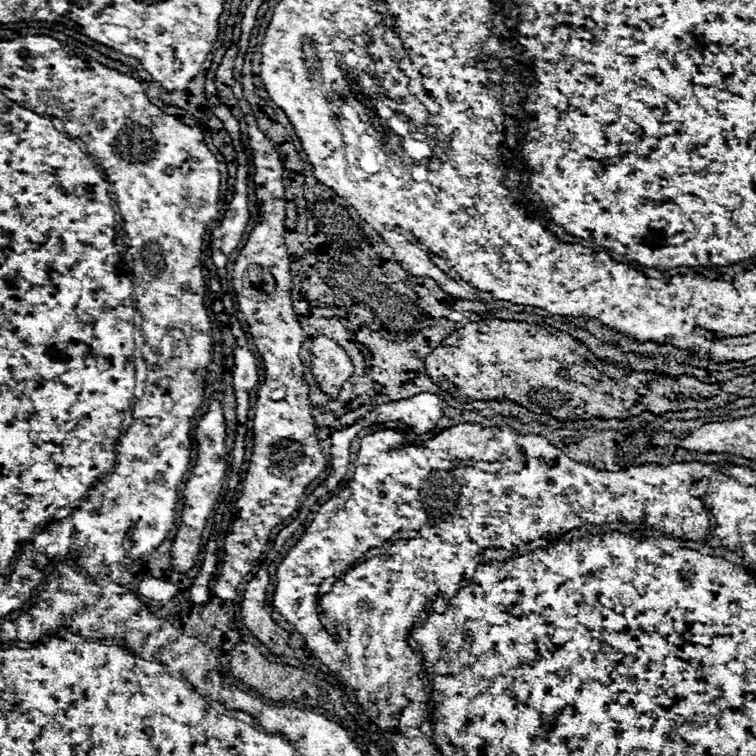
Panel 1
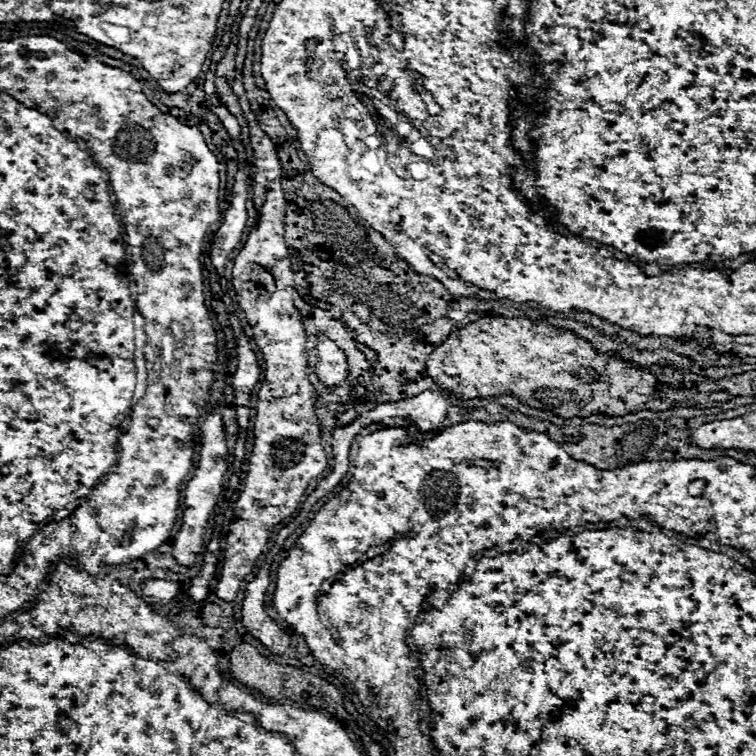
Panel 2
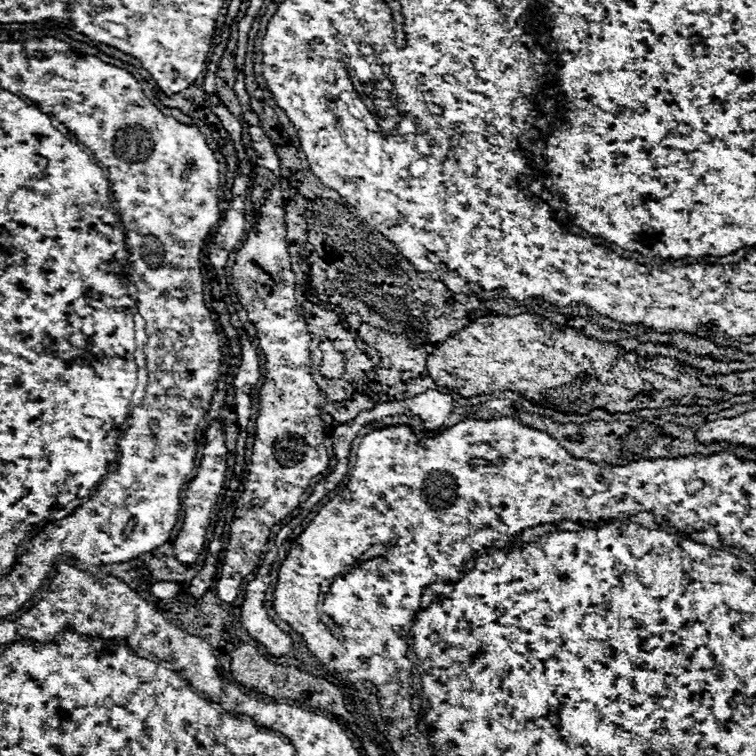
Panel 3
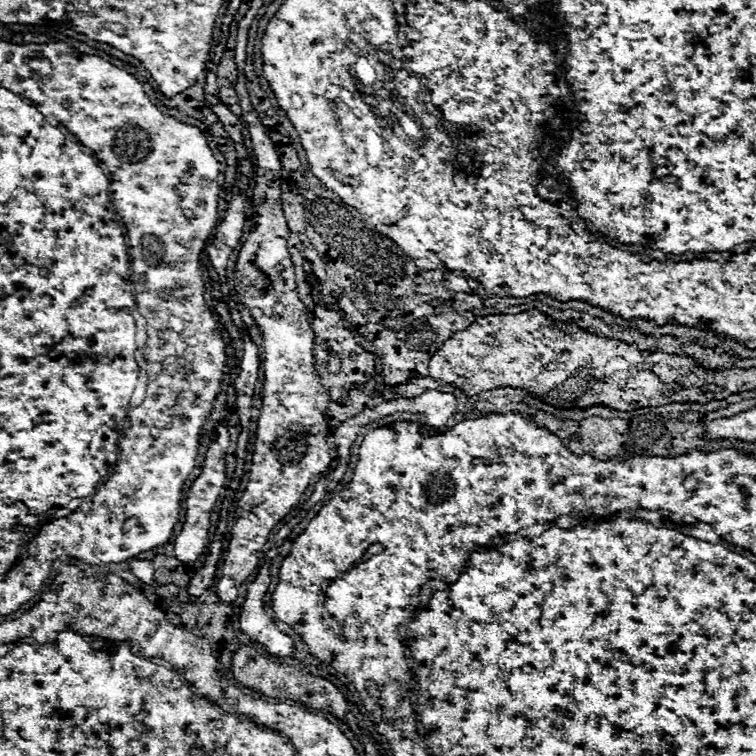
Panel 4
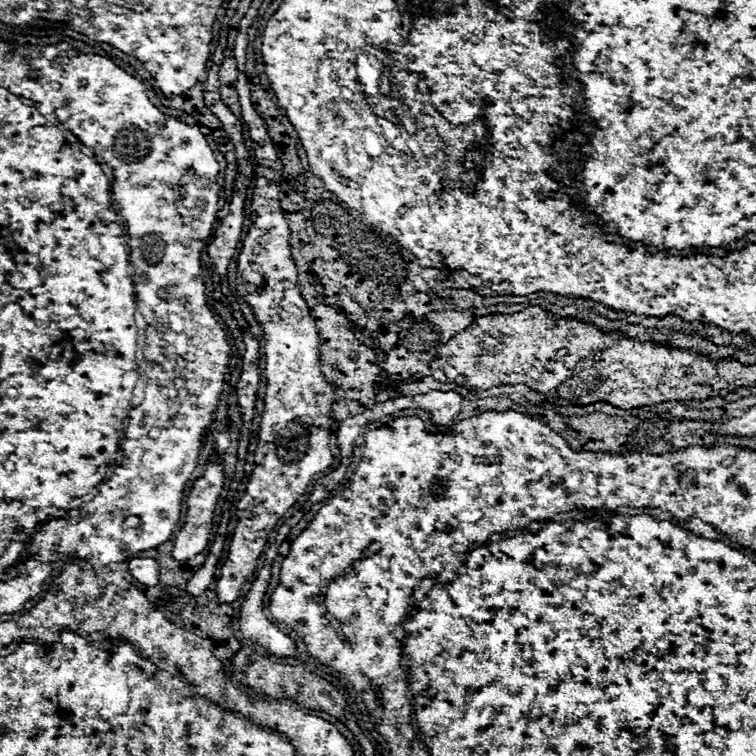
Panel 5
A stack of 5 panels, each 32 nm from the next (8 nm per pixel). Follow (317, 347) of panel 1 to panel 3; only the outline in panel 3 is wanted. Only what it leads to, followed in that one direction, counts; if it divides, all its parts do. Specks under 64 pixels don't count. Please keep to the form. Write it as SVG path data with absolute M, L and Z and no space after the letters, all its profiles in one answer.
M322 338L320 342L322 350L322 364L318 366L320 374L330 380L340 380L344 376L344 356L334 348L334 344L328 338Z

